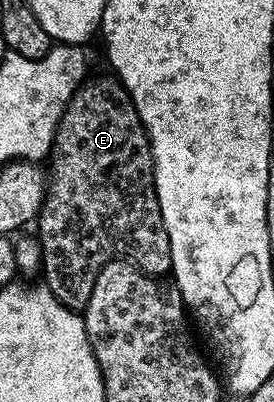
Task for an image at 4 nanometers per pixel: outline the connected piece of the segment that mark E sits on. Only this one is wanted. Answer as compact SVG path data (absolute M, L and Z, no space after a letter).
M111 75L100 76L97 80L89 79L81 83L76 89L68 105L64 107L64 113L60 123L56 125L56 136L52 139L52 151L50 161L52 165L46 168L46 187L44 190L44 201L40 207L38 225L40 224L40 245L39 254L42 265L43 283L62 302L62 306L73 310L82 310L90 302L90 294L94 290L94 282L98 282L98 274L111 262L127 258L133 261L137 268L141 268L148 276L164 278L171 273L172 259L170 258L170 238L166 234L166 226L162 222L162 210L158 206L158 194L156 193L156 172L152 169L152 143L148 140L148 134L144 130L144 123L138 118L134 102L130 94L119 80Z

